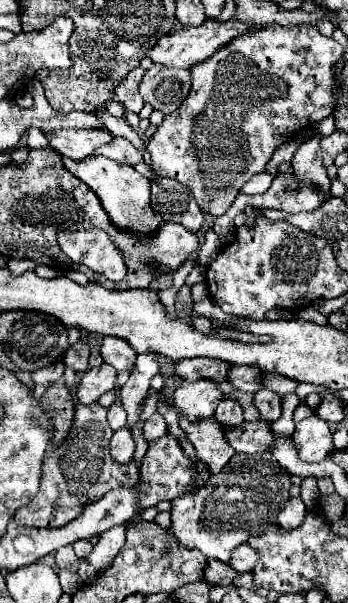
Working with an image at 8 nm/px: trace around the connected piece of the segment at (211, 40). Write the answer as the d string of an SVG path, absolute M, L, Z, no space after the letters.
M232 17L228 21L212 21L212 19L206 19L202 25L198 27L184 27L176 33L170 33L170 35L164 35L150 51L148 51L148 57L154 61L154 63L160 63L164 67L176 67L176 69L192 69L192 65L196 63L202 63L206 61L208 57L212 57L212 53L224 45L228 45L228 41L232 41L234 37L246 33L246 31L252 31L254 25L248 25L248 23L242 23L240 19Z

